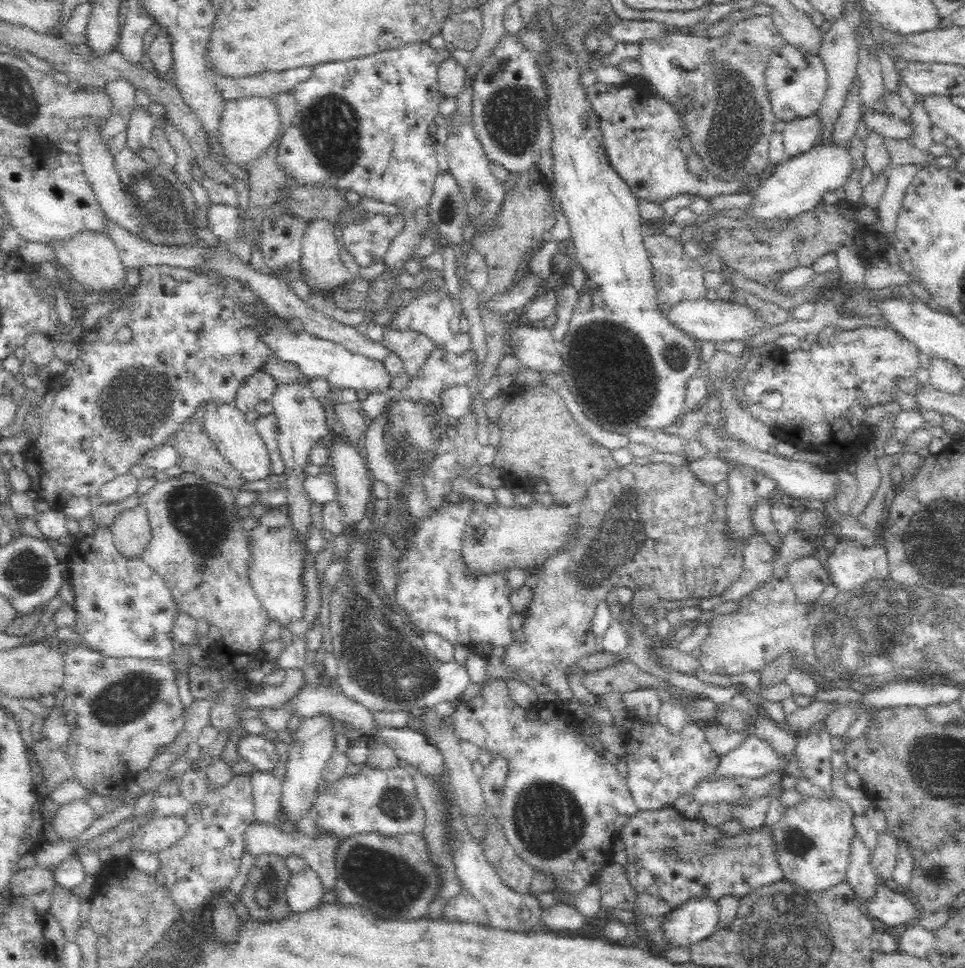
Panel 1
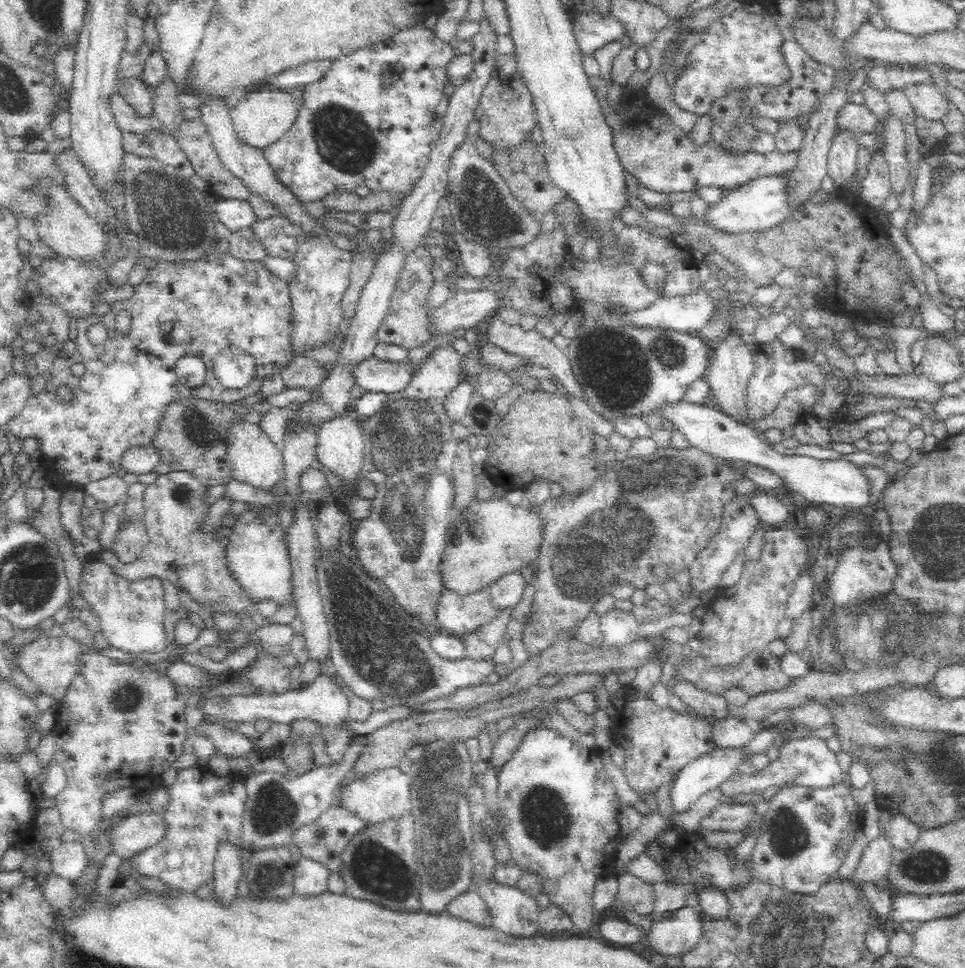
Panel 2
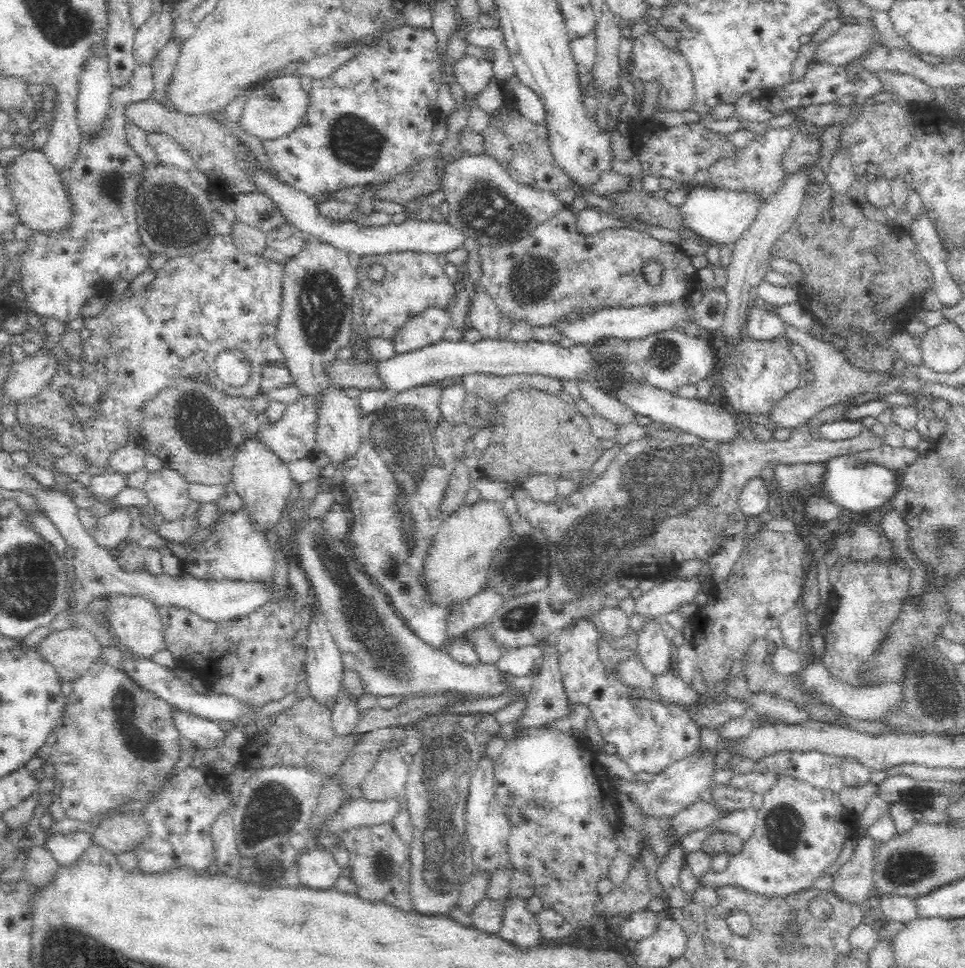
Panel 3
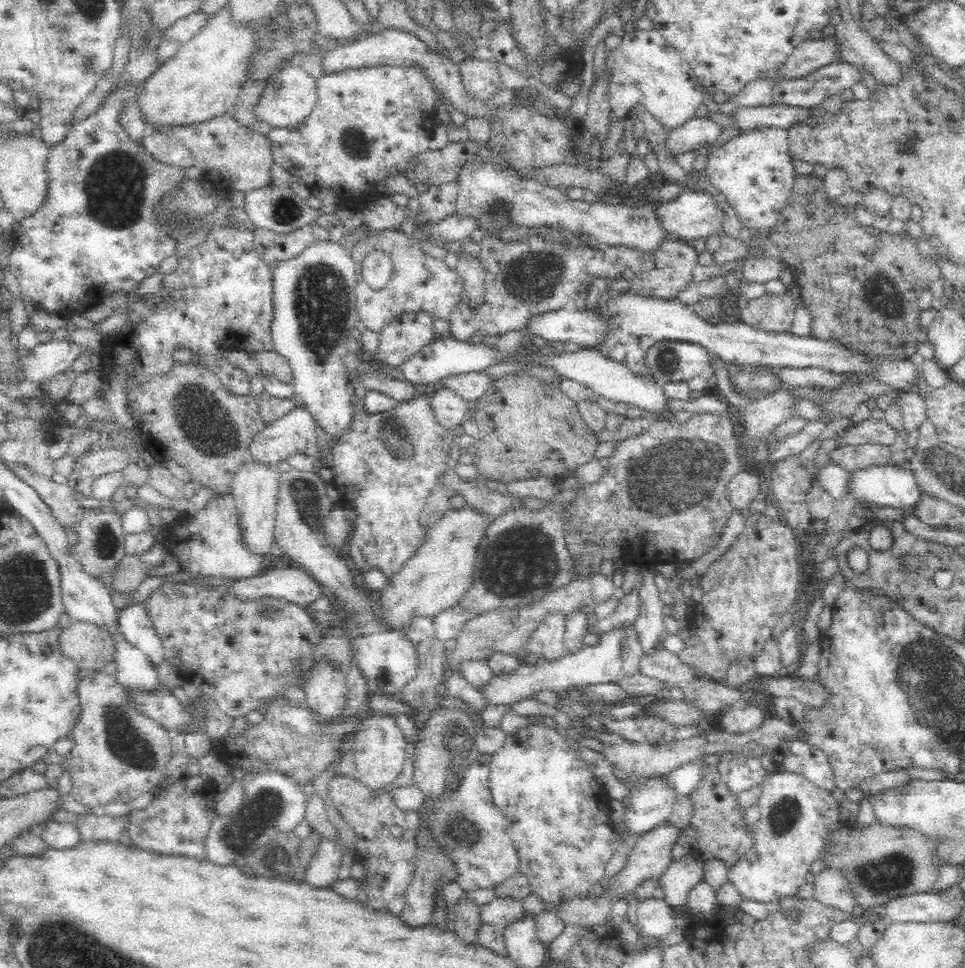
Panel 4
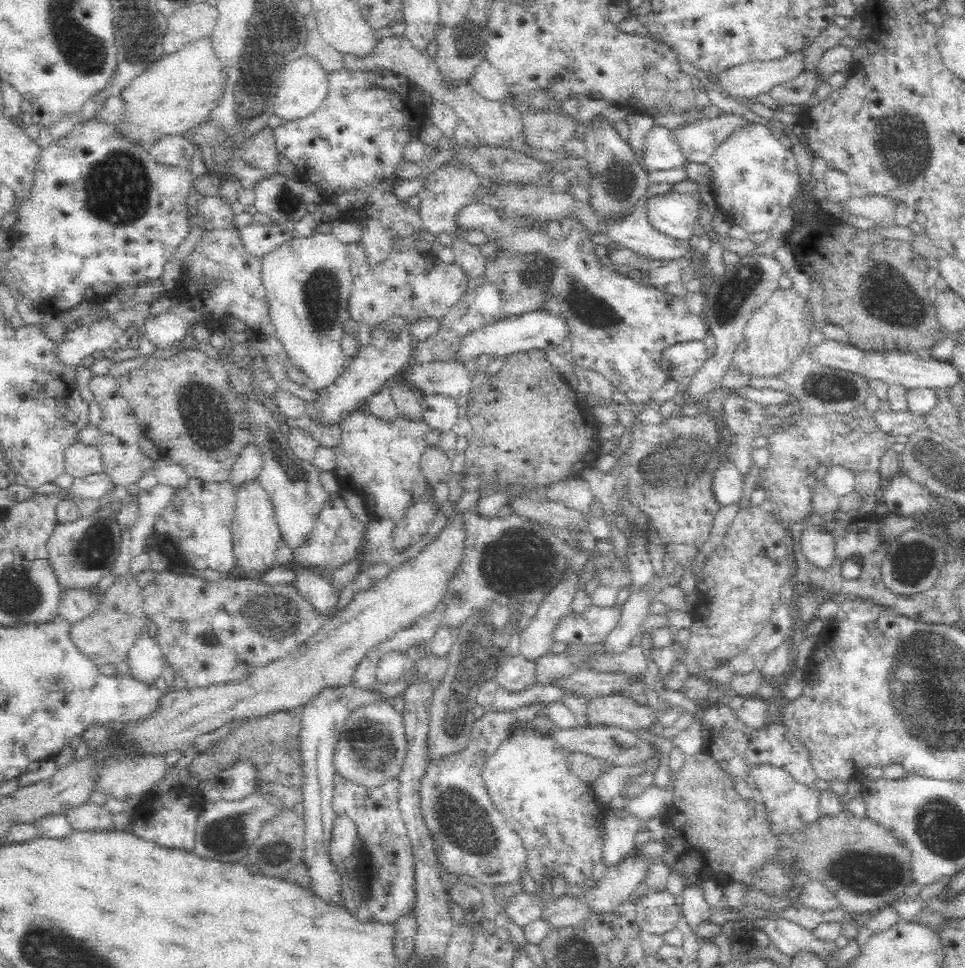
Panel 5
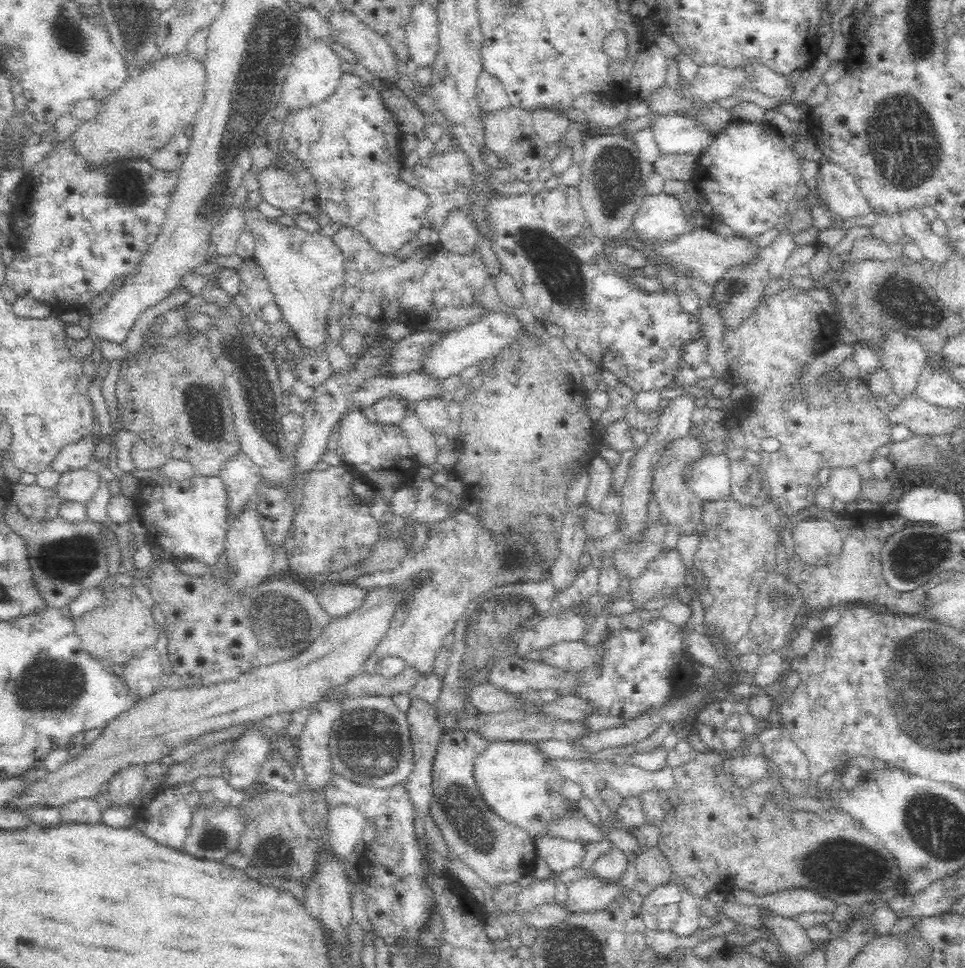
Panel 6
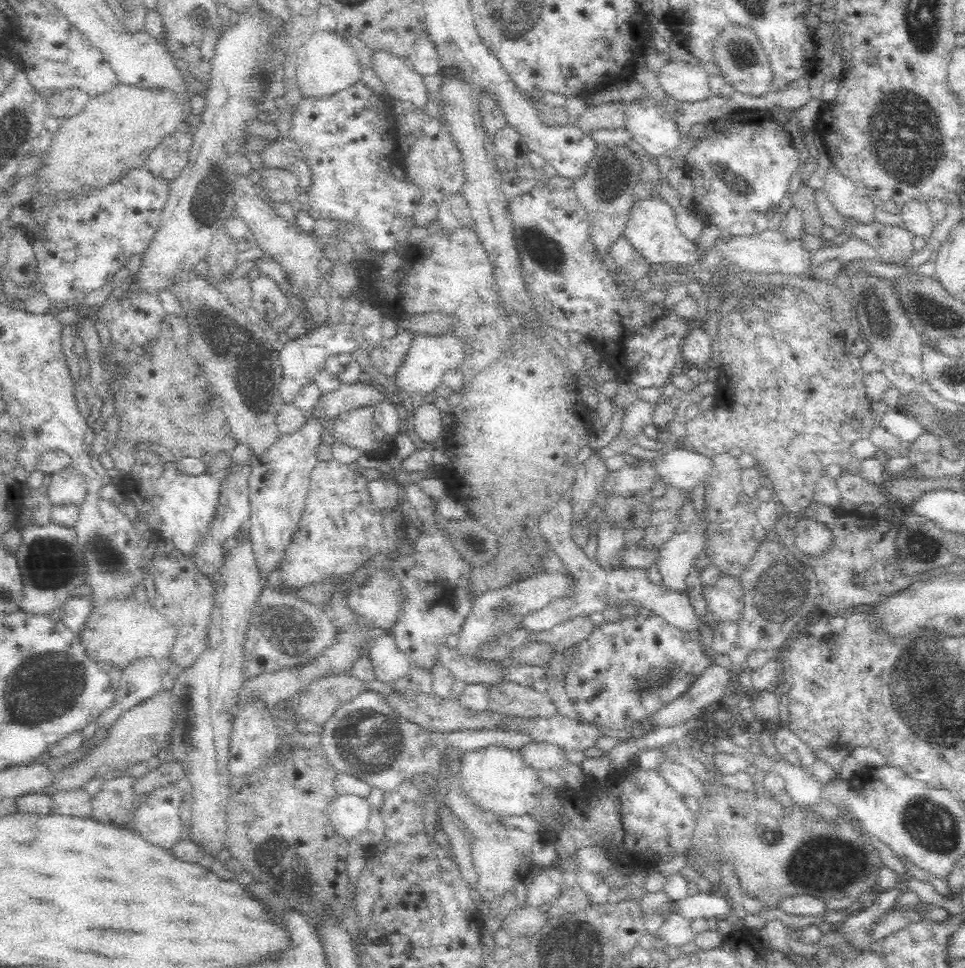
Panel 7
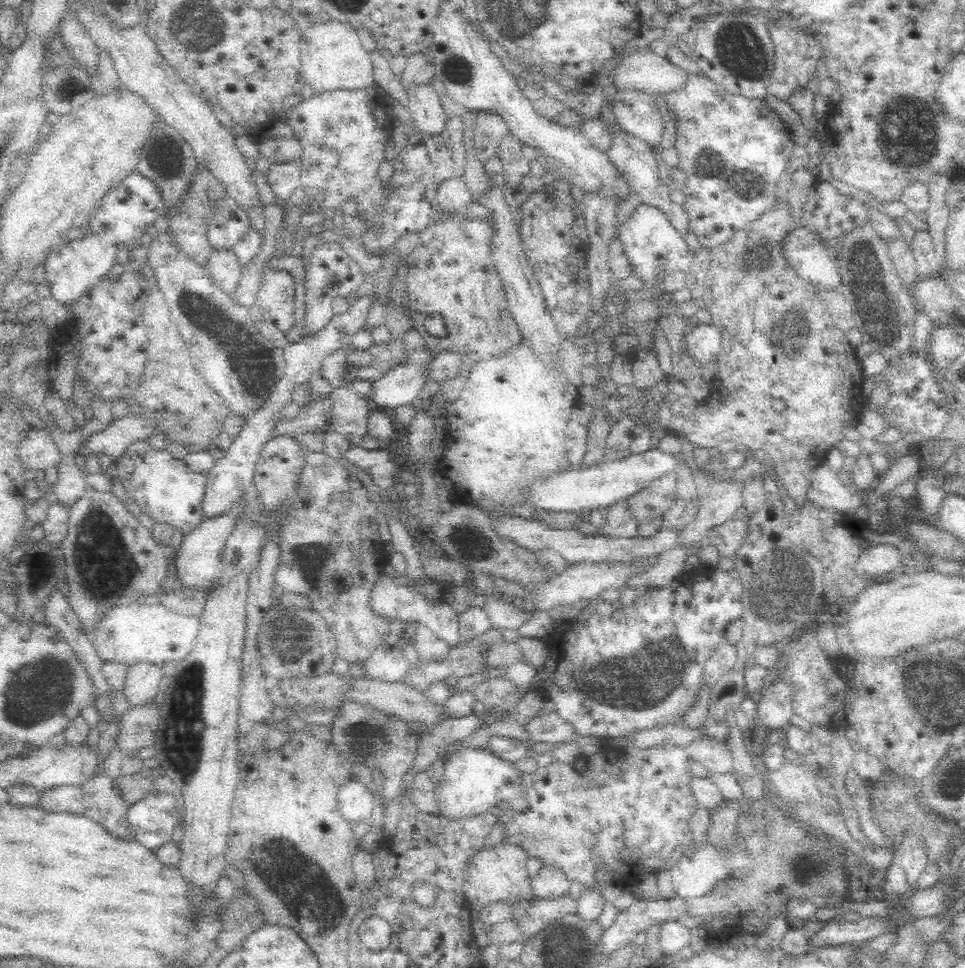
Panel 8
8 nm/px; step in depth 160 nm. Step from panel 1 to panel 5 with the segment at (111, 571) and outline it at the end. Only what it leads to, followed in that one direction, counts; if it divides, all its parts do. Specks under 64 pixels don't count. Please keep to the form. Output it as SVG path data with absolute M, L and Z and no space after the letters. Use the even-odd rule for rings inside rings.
M147 630L128 651L127 657L127 665L130 667L128 674L138 682L154 685L161 677L163 652L157 641L148 635Z

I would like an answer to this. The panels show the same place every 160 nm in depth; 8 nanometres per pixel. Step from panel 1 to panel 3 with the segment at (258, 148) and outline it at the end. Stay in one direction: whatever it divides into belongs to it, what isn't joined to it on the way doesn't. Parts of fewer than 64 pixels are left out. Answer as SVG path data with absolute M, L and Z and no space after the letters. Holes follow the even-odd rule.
M286 74L272 80L262 80L261 85L249 93L243 107L240 126L251 135L261 138L276 138L292 132L307 113L311 104L309 92L302 88L300 74Z

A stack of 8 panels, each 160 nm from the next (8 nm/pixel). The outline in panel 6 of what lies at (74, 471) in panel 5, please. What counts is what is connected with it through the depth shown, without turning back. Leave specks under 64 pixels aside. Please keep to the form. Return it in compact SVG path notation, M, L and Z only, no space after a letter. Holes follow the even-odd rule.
M82 438L78 444L66 446L48 465L51 471L62 473L69 470L88 468L91 456L94 454L96 442Z

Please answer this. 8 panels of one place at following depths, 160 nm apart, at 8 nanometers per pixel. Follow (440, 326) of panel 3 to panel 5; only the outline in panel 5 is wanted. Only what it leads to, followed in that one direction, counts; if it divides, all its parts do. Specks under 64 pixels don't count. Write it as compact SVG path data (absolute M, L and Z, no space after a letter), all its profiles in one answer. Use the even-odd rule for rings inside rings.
M400 317L389 318L375 325L368 344L359 345L353 357L343 367L342 373L336 376L329 386L312 388L312 422L323 429L342 423L350 414L362 407L364 400L388 386L404 371L414 342L407 332L406 325L406 321L400 320Z

